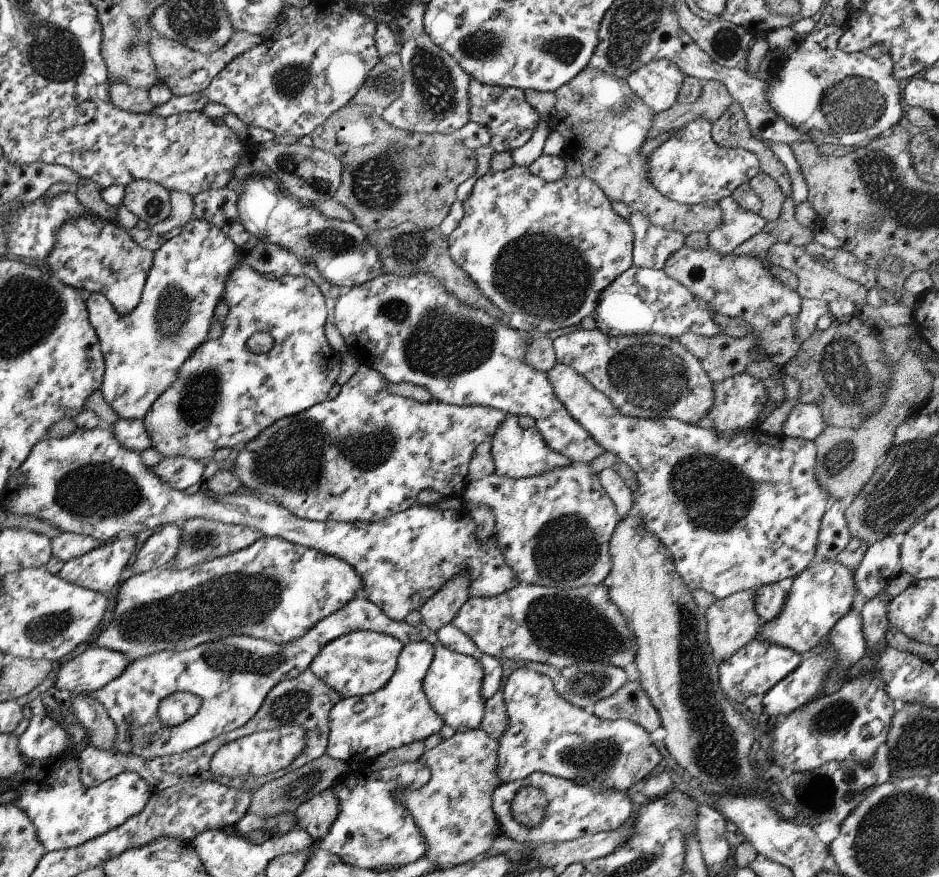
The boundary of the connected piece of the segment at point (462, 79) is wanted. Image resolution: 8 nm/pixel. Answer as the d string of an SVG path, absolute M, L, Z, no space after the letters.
M412 2L398 14L398 24L402 30L402 49L399 56L403 74L403 88L400 98L396 98L383 112L383 120L392 127L409 132L457 135L470 121L470 76L458 62L432 42L422 24L424 6L422 2Z

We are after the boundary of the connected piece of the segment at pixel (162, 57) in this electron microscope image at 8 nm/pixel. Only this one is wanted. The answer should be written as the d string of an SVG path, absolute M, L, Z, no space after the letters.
M235 32L231 41L222 46L220 50L216 50L212 54L202 54L188 48L188 46L184 46L184 44L180 44L176 40L154 34L150 38L148 46L155 62L155 70L158 72L156 74L157 80L162 80L163 84L171 90L171 94L174 96L190 96L190 94L204 92L210 86L210 82L214 80L214 76L218 72L222 72L236 56L260 46L262 42L266 42L262 36L254 36L248 34L248 32Z

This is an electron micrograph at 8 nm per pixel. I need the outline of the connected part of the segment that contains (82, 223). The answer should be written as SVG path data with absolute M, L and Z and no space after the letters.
M86 214L84 218L78 218L74 222L68 222L59 232L59 242L55 246L55 252L50 258L46 258L46 264L50 266L49 271L56 278L62 280L67 286L75 287L84 294L99 293L111 300L112 306L118 310L118 314L131 314L132 310L139 306L142 288L146 288L147 278L153 269L156 252L146 250L134 240L130 240L130 234L126 229L117 224L96 215Z

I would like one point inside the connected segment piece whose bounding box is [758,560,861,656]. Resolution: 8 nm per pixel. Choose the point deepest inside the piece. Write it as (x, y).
(825, 591)

